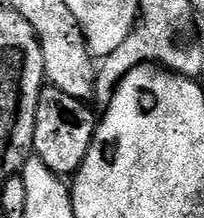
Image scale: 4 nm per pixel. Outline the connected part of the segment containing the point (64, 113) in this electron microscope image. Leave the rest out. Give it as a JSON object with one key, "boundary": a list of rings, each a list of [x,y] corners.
{"boundary":[[[45,86],[38,98],[38,118],[34,130],[35,159],[46,162],[50,170],[61,178],[75,177],[84,162],[86,154],[90,154],[92,139],[98,123],[97,113],[88,109],[89,105],[78,98],[70,98],[70,94],[51,86]]]}

